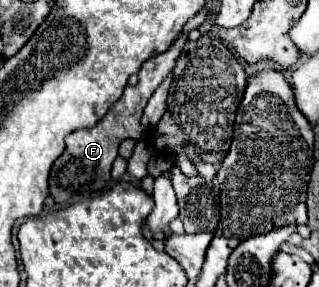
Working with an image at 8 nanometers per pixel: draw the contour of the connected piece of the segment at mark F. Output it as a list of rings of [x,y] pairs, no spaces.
[[[182,33],[174,45],[164,51],[158,57],[148,59],[140,73],[138,73],[138,85],[134,87],[126,87],[124,95],[120,97],[118,103],[114,103],[108,113],[90,129],[80,129],[74,131],[66,137],[66,151],[54,161],[52,165],[52,173],[50,173],[50,195],[56,203],[78,203],[84,199],[92,199],[94,195],[98,197],[100,193],[104,193],[110,185],[110,169],[114,159],[118,157],[118,145],[122,139],[140,139],[144,135],[144,127],[140,125],[140,117],[142,111],[148,103],[148,99],[152,97],[152,93],[156,91],[156,87],[162,83],[162,79],[174,69],[176,59],[180,57],[184,45],[188,41],[188,35]]]

